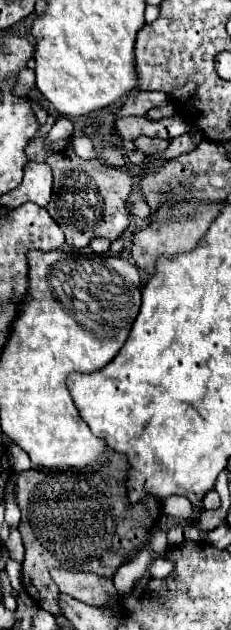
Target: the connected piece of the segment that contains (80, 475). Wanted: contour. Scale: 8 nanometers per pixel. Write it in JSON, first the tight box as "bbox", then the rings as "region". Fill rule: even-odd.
{"bbox":[16,451,160,613],"region":[[[112,451],[98,469],[64,469],[64,473],[28,469],[18,473],[16,499],[22,511],[20,533],[26,547],[22,585],[44,611],[60,613],[60,591],[50,579],[52,567],[80,571],[98,569],[94,571],[96,575],[112,577],[150,535],[154,517],[160,517],[160,503],[154,497],[146,497],[130,505],[124,485],[126,471],[126,457]]]}

